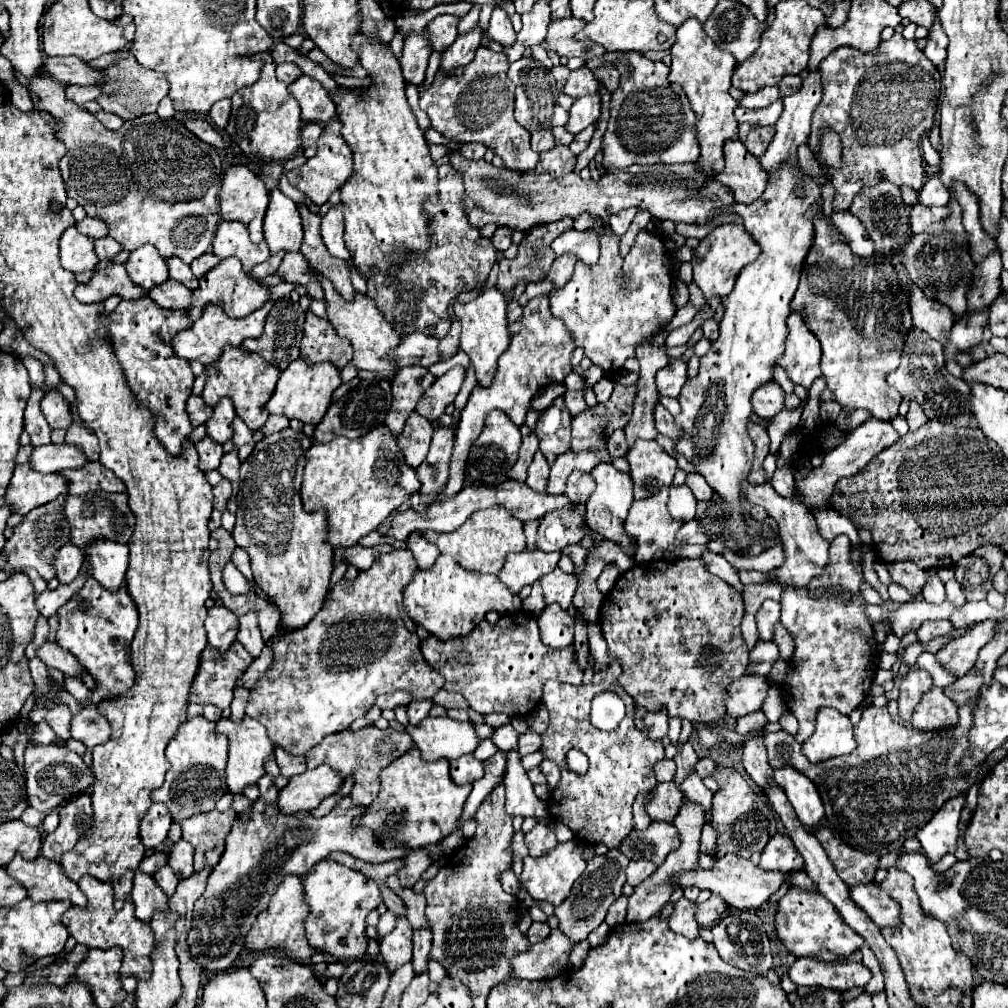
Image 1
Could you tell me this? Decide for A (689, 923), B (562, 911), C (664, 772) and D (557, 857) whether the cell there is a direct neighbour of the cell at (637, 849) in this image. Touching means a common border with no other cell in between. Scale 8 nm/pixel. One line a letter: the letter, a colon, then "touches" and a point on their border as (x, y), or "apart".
A: apart
B: touches (624, 853)
C: apart
D: apart

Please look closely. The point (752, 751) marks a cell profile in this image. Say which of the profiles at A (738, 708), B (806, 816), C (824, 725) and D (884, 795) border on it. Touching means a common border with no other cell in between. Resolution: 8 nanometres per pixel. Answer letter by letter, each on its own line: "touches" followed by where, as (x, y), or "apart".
A: apart
B: touches (773, 776)
C: apart
D: touches (766, 752)

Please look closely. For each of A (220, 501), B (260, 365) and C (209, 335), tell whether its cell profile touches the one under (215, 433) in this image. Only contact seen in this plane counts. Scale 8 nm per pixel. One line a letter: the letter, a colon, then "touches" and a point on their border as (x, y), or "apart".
A: apart
B: touches (232, 403)
C: apart

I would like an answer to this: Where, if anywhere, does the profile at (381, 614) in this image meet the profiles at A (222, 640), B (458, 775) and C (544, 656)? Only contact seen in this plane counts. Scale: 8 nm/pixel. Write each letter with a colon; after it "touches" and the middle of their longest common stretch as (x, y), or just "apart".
A: apart
B: apart
C: touches (431, 666)

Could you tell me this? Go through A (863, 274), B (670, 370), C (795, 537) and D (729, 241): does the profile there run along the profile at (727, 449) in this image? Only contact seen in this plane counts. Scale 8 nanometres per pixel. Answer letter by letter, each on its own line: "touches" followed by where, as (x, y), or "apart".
A: touches (807, 251)
B: touches (682, 388)
C: touches (742, 489)
D: touches (746, 264)

